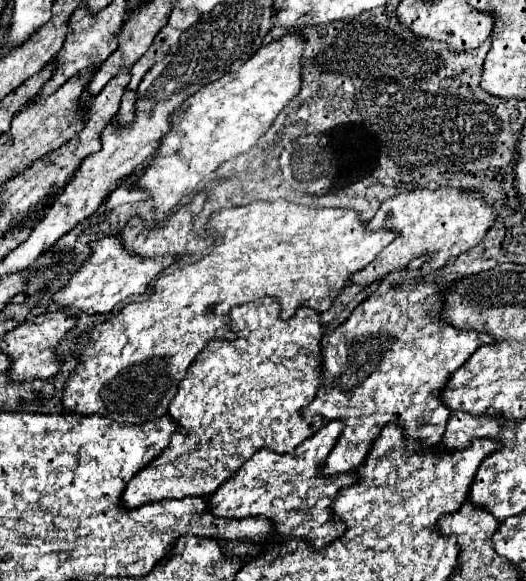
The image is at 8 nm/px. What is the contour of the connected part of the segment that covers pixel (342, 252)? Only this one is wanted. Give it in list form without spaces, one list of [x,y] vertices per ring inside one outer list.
[[[288,200],[252,202],[238,208],[226,208],[212,214],[208,226],[222,236],[222,244],[218,244],[196,264],[186,264],[160,278],[148,302],[128,304],[114,318],[96,326],[88,336],[84,336],[84,342],[78,346],[82,364],[78,364],[68,378],[62,398],[66,412],[98,414],[118,422],[128,420],[128,424],[142,424],[164,416],[170,400],[178,392],[178,384],[186,376],[200,350],[214,338],[232,340],[236,336],[230,328],[230,310],[234,306],[254,302],[256,298],[264,296],[278,296],[282,306],[280,316],[284,320],[294,316],[300,306],[326,312],[342,294],[342,290],[352,284],[352,274],[366,268],[376,254],[380,254],[382,248],[386,248],[390,240],[398,236],[388,228],[378,232],[368,230],[366,220],[362,220],[354,210],[308,208]]]

